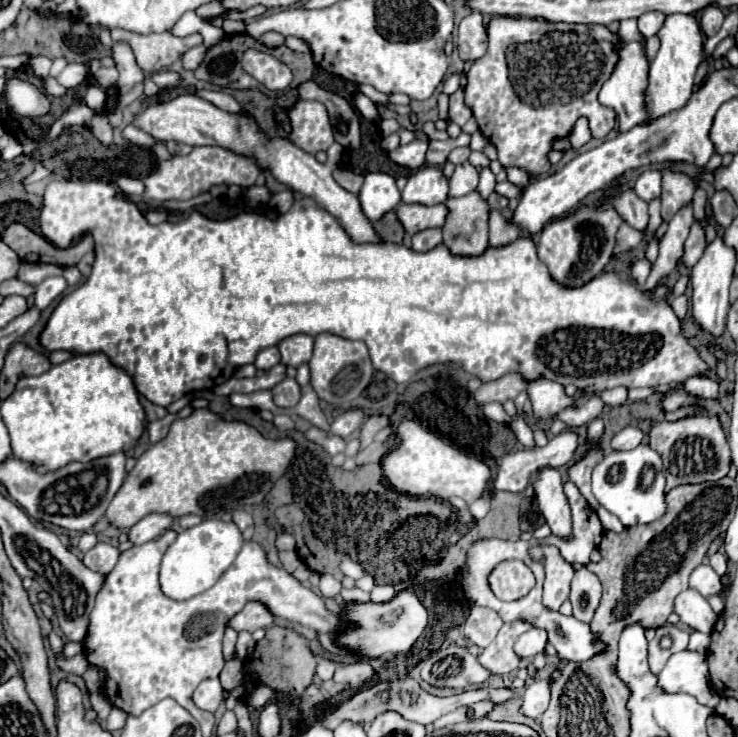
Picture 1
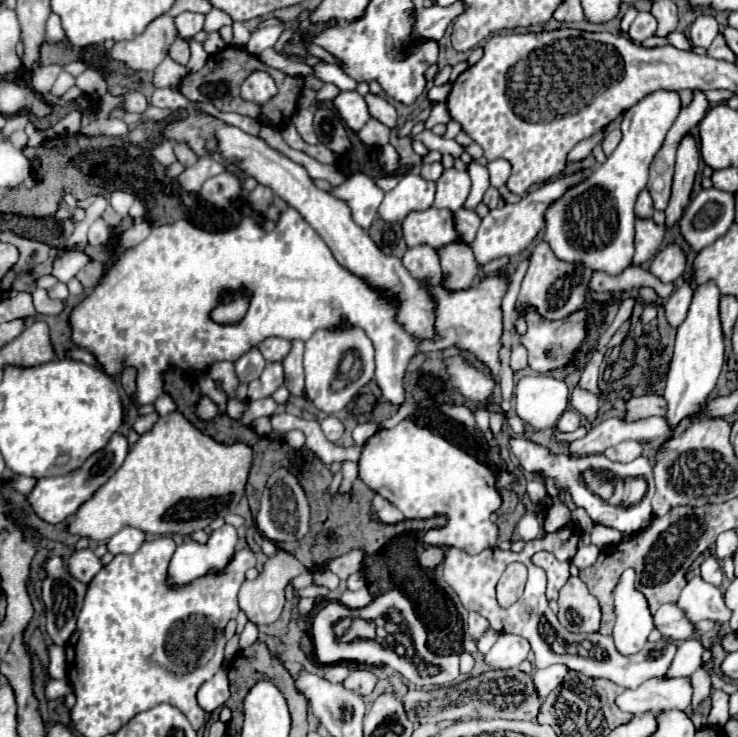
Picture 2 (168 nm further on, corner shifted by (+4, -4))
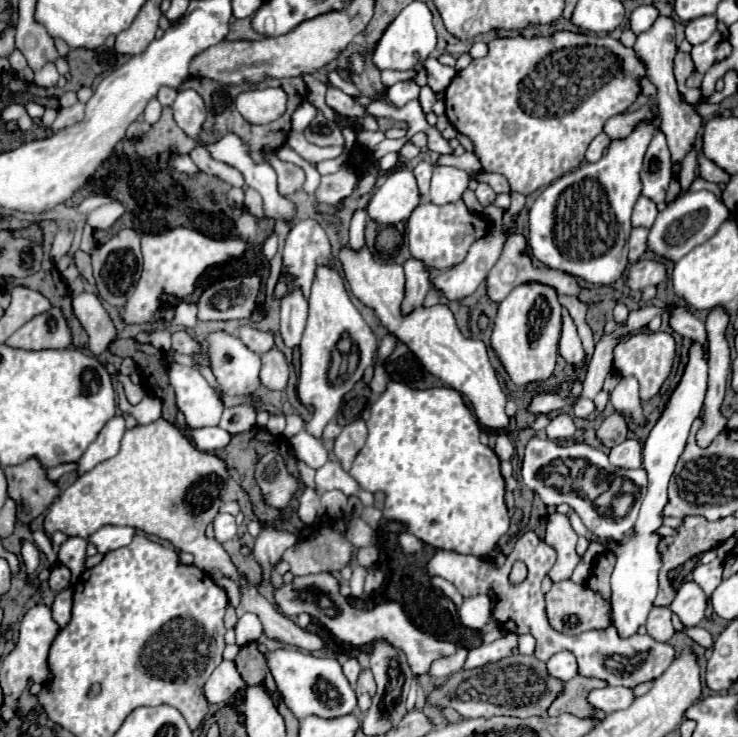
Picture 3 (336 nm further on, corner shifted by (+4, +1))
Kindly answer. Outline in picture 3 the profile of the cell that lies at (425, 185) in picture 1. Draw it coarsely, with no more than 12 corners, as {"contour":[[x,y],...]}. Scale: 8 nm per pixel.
{"contour":[[395,168],[371,196],[367,214],[387,226],[407,220],[419,190]]}

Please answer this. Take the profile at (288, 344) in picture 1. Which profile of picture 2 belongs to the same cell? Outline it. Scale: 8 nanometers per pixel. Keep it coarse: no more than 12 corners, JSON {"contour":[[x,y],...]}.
{"contour":[[271,337],[257,349],[267,361],[283,361],[291,341]]}

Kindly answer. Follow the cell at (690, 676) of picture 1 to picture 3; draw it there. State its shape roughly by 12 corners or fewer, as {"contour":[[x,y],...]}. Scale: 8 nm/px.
{"contour":[[631,688],[591,690],[587,702],[605,714],[633,702]]}

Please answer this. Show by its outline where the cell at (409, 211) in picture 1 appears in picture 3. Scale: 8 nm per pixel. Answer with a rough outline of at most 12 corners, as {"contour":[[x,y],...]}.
{"contour":[[463,200],[413,210],[409,248],[427,268],[467,256],[489,222]]}

